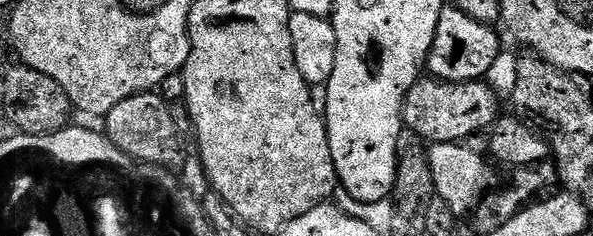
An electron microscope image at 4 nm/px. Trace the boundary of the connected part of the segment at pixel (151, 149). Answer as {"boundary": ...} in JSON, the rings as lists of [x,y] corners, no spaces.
{"boundary":[[[145,91],[139,95],[120,101],[104,117],[104,134],[128,157],[139,163],[151,163],[153,167],[179,169],[186,163],[182,152],[182,143],[178,140],[178,123],[170,112],[170,107],[154,91]]]}

